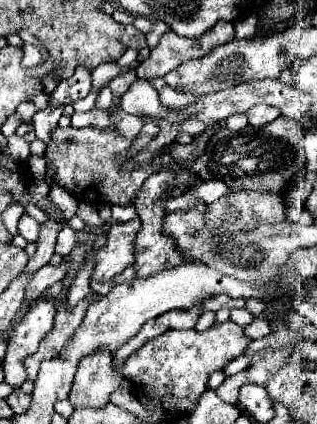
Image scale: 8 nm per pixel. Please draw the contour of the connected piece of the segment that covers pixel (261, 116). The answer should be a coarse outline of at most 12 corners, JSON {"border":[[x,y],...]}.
{"border":[[255,105],[247,111],[249,125],[265,127],[281,111],[269,105]]}

